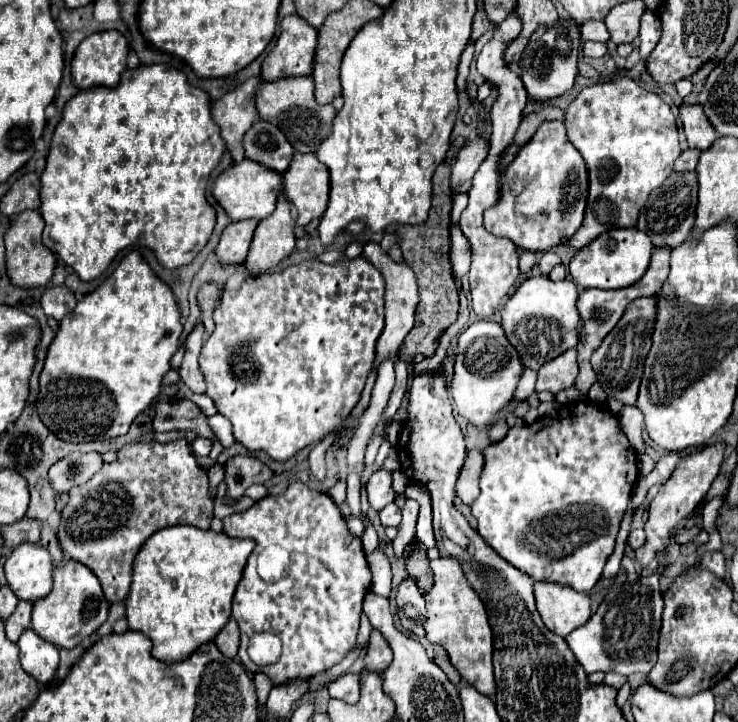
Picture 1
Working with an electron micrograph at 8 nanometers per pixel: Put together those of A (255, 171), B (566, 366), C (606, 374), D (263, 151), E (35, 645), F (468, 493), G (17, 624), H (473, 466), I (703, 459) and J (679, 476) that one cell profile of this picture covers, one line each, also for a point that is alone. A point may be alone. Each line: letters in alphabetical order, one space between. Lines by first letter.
A
B
C
D
E
F H
G
I J

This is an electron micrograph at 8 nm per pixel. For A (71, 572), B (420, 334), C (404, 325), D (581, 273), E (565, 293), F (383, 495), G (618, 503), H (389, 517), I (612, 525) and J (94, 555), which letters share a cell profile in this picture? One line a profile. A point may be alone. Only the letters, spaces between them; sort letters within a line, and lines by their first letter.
A
B
C
D
E
F
G I
H
J

